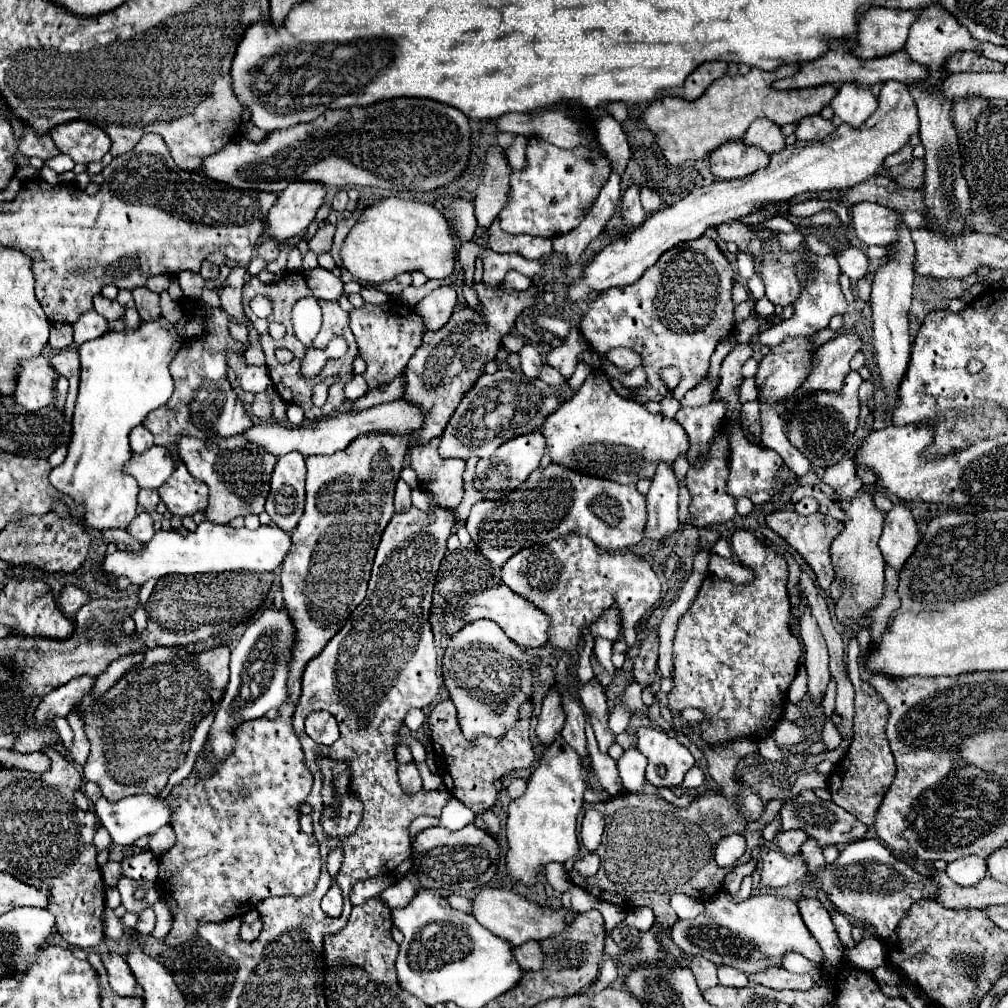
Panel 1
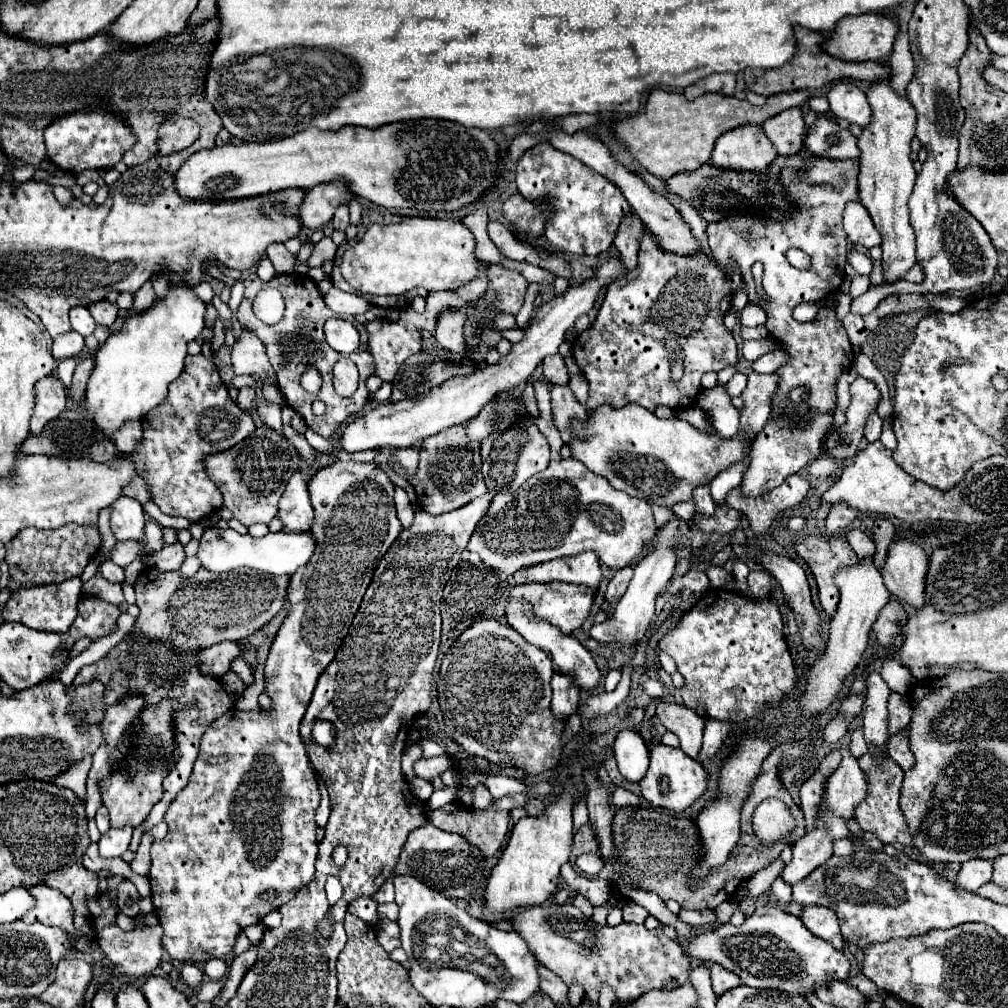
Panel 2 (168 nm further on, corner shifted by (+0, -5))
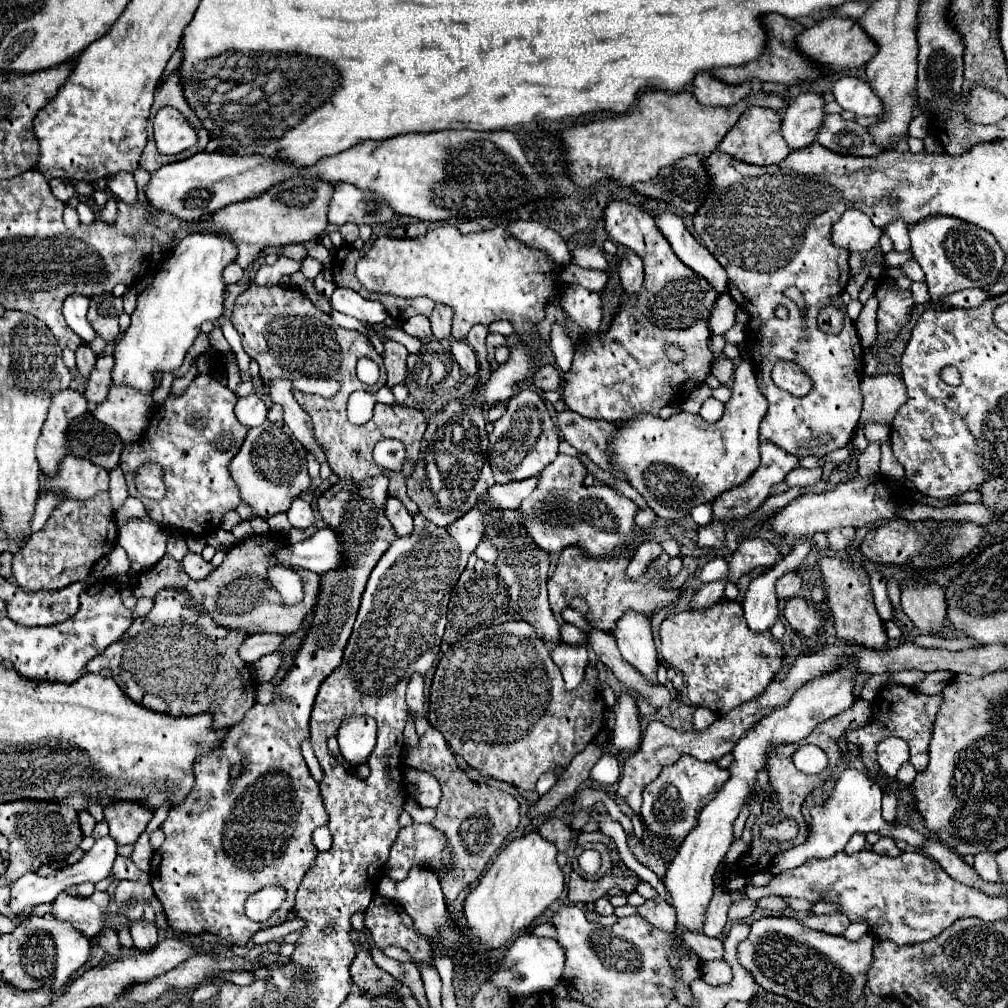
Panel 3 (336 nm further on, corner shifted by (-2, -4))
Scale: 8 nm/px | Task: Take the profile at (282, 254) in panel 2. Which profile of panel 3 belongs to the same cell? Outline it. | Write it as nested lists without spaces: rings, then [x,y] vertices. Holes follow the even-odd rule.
[[[290,244],[290,246],[282,246],[280,248],[280,256],[292,258],[292,260],[304,260],[306,258],[306,250],[302,244]]]

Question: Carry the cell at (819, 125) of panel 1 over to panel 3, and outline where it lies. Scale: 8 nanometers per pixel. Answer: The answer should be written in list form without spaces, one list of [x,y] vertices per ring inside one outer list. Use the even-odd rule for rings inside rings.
[[[828,114],[824,118],[816,142],[838,154],[876,156],[882,152],[882,148],[872,142],[864,126],[858,126],[854,120],[844,120],[840,114]]]

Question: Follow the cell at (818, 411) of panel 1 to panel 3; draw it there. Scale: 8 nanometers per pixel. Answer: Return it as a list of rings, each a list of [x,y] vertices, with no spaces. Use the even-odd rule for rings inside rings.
[[[892,374],[864,376],[860,382],[864,396],[860,422],[884,422],[892,424],[896,410],[906,402],[904,382]]]

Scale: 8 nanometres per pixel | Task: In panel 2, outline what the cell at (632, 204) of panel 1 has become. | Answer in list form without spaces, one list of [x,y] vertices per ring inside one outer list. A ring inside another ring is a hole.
[[[630,213],[622,221],[618,235],[614,239],[614,247],[618,249],[618,257],[628,271],[636,269],[636,265],[638,265],[638,243],[640,243],[642,231],[644,231],[642,221],[638,221],[638,217],[634,217],[634,213]]]

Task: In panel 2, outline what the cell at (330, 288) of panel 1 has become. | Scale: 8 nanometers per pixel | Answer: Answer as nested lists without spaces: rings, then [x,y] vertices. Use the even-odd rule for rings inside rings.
[[[332,287],[328,291],[328,295],[324,297],[326,305],[342,315],[342,317],[356,317],[356,315],[364,315],[368,309],[370,309],[370,303],[364,299],[364,297],[358,297],[354,293],[346,293],[346,291],[340,291],[336,287]]]

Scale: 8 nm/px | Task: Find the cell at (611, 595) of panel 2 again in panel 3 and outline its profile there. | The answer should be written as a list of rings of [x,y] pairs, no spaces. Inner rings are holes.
[[[654,540],[642,542],[642,544],[636,548],[636,552],[634,552],[634,556],[632,556],[632,560],[630,560],[628,568],[626,568],[628,576],[632,576],[632,578],[642,576],[644,570],[646,570],[646,566],[648,566],[652,560],[656,560],[661,554],[662,547],[658,542],[654,542]]]

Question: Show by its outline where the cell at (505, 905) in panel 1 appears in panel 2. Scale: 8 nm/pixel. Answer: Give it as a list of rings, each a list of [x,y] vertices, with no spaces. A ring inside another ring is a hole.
[[[570,903],[564,905],[550,905],[550,907],[528,907],[524,909],[518,919],[514,921],[514,929],[524,937],[524,941],[530,945],[530,949],[536,953],[538,961],[546,965],[550,971],[554,971],[566,985],[572,981],[580,983],[584,989],[584,997],[588,999],[590,1005],[598,1005],[598,995],[600,995],[600,985],[612,987],[616,993],[614,1003],[620,1007],[628,1007],[632,1001],[642,997],[644,993],[652,989],[664,989],[668,981],[674,981],[676,987],[684,985],[690,977],[692,971],[692,959],[690,955],[682,949],[682,945],[676,939],[670,939],[662,927],[656,929],[646,929],[644,925],[636,923],[620,923],[616,927],[600,927],[592,919],[584,917],[580,909],[576,909]]]

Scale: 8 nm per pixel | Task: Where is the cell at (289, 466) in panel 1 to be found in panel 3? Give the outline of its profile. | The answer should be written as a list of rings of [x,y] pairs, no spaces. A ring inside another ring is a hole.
[[[296,496],[296,500],[292,500],[292,506],[286,514],[288,514],[288,520],[294,528],[306,530],[314,524],[314,510],[302,496]]]

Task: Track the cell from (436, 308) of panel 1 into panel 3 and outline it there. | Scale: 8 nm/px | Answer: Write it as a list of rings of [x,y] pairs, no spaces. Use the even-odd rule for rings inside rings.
[[[452,340],[452,356],[454,360],[460,364],[460,368],[468,374],[476,374],[478,372],[478,360],[476,360],[476,352],[472,350],[470,344],[460,342],[460,340]]]

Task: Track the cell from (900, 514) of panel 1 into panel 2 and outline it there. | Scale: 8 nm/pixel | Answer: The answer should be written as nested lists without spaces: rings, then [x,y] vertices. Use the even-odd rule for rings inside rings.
[[[900,539],[890,545],[886,567],[882,571],[884,583],[898,601],[912,609],[922,609],[926,603],[924,589],[928,561],[930,559],[924,549],[914,543]]]

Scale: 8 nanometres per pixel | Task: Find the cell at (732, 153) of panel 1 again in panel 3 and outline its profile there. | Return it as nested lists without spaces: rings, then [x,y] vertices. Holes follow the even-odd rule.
[[[752,106],[740,116],[740,120],[728,132],[728,136],[724,136],[718,150],[726,152],[732,158],[736,158],[740,162],[746,162],[746,164],[756,164],[756,166],[778,164],[790,154],[790,148],[788,148],[788,144],[784,142],[784,138],[780,134],[780,122],[782,122],[782,118],[780,118],[778,112],[774,112],[770,108]]]

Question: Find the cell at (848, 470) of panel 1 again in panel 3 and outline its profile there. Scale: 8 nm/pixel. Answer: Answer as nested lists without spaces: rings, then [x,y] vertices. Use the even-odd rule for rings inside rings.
[[[836,528],[828,532],[828,542],[832,550],[844,550],[854,540],[854,528]]]

